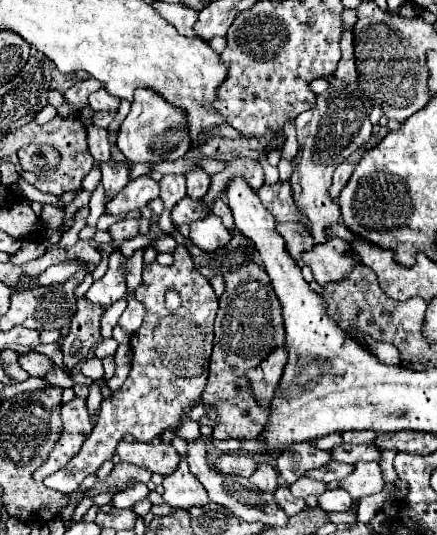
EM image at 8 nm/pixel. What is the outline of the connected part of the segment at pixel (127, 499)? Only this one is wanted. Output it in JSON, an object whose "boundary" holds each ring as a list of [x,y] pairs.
{"boundary":[[[135,483],[133,487],[127,487],[125,491],[119,491],[119,495],[115,495],[111,505],[115,505],[115,507],[133,507],[141,499],[145,499],[145,487],[143,485],[139,487],[139,483]]]}

